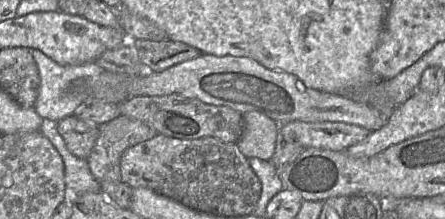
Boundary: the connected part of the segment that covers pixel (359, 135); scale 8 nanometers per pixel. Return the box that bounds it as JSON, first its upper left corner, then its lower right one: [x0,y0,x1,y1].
[279,121,371,151]

